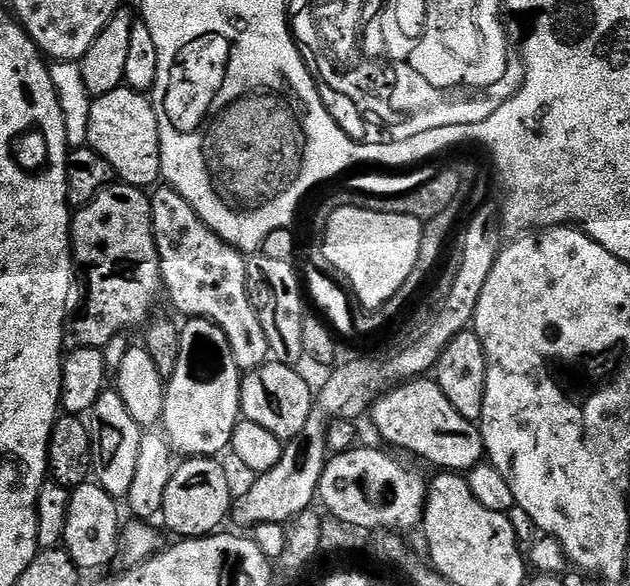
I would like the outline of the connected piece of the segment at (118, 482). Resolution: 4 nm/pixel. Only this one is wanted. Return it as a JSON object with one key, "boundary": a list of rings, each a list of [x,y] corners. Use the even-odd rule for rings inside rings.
{"boundary":[[[105,390],[97,398],[89,413],[89,429],[94,483],[101,485],[116,502],[122,501],[129,494],[129,486],[133,486],[144,429],[133,422],[125,402],[121,402],[119,393],[114,390]]]}

